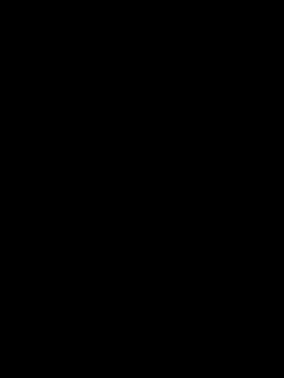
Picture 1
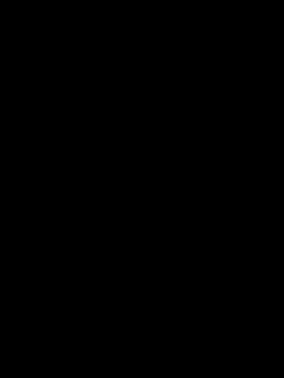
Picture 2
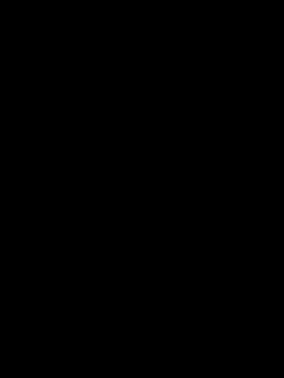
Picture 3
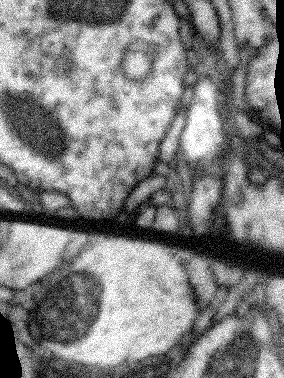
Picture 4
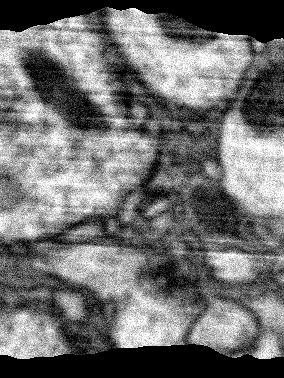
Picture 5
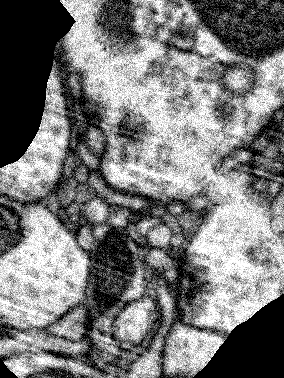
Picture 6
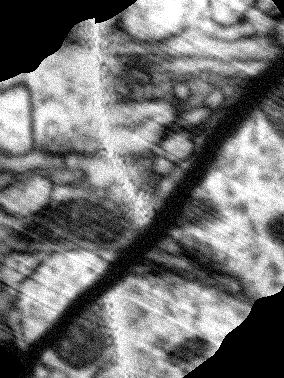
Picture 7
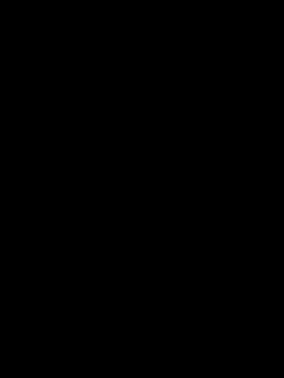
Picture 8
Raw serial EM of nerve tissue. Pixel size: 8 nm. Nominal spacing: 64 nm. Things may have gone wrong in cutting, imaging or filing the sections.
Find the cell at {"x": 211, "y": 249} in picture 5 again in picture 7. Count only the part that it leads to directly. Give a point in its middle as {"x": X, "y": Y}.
{"x": 23, "y": 197}

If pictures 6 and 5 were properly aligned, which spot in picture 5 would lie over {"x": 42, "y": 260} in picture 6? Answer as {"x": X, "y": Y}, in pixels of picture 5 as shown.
{"x": 261, "y": 156}

